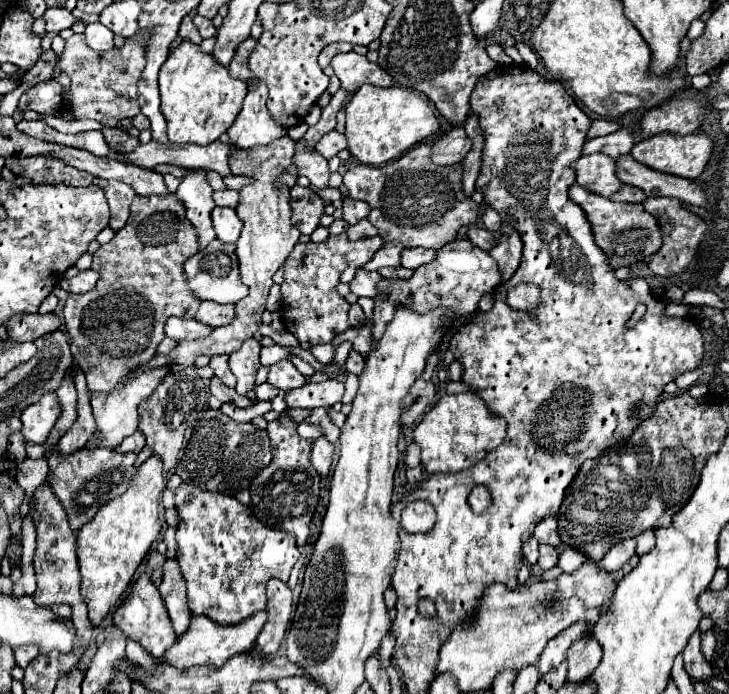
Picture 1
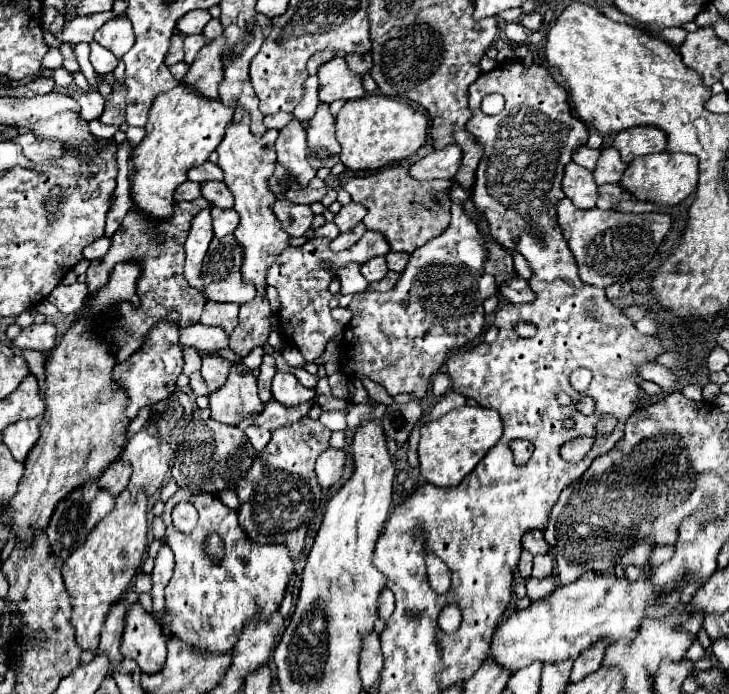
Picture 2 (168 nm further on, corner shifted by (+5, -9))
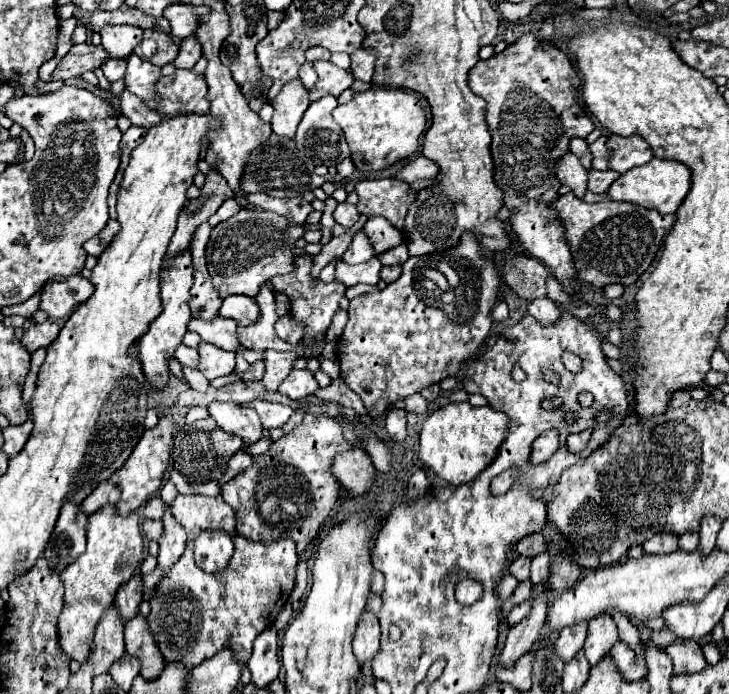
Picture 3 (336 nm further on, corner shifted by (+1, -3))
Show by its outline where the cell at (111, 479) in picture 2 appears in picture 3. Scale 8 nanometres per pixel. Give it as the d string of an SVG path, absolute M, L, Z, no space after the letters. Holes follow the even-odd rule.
M104 481L104 483L100 483L84 501L82 501L82 509L88 513L88 515L92 515L92 513L96 513L98 509L102 509L104 505L114 505L114 503L118 503L118 499L120 499L120 489L116 487L116 485L112 485L110 481Z

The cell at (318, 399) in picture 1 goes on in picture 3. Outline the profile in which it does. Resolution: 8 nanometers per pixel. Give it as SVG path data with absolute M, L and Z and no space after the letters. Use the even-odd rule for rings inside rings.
M252 401L252 405L248 405L248 407L252 407L258 413L264 429L282 427L292 415L292 409L288 405L274 405L268 401Z

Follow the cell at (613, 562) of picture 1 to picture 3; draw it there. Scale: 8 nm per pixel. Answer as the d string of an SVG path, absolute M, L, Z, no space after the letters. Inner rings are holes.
M654 535L642 545L644 553L658 555L658 553L672 553L678 549L678 535Z

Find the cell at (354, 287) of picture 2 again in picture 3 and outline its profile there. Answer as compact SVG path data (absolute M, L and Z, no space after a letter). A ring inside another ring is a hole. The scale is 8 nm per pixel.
M358 229L358 231L354 233L354 239L352 239L348 251L342 255L342 259L344 259L346 263L364 263L364 261L372 259L374 255L376 255L376 253L374 253L372 243L368 241L364 229Z

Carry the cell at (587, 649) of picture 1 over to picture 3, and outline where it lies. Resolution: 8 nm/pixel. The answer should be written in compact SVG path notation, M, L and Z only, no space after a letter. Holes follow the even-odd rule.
M603 613L588 623L588 637L584 643L584 653L590 665L596 665L618 641L618 629L612 617Z

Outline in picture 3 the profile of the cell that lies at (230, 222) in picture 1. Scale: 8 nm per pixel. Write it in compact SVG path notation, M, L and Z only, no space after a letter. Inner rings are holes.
M226 199L222 205L220 205L220 209L208 219L208 223L212 225L212 227L216 227L220 221L226 221L226 219L230 219L232 215L236 215L240 211L240 205L238 205L238 201L236 199Z

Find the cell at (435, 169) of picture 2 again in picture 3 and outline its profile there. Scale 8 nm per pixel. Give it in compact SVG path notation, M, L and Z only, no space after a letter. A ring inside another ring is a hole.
M424 155L412 159L410 163L406 163L396 175L394 179L406 181L406 183L414 183L420 179L432 179L436 177L436 163L432 163L430 159L426 159Z

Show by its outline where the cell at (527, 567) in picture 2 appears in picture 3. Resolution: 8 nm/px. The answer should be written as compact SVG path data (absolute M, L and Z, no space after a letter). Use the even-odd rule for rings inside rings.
M518 557L512 561L512 565L508 567L508 573L518 579L518 581L526 581L530 575L530 559L526 557Z

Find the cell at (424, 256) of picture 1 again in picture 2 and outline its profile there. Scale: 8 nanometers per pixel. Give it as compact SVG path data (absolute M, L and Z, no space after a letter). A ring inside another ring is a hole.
M388 253L386 255L390 271L398 271L398 273L402 273L406 269L408 259L410 259L410 255L404 255L404 253Z

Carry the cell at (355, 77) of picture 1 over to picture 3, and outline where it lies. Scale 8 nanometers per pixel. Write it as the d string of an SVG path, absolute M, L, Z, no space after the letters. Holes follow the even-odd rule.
M316 61L314 71L318 75L318 81L310 89L310 101L318 101L324 95L338 97L344 89L348 89L354 83L352 73L332 65L330 61Z

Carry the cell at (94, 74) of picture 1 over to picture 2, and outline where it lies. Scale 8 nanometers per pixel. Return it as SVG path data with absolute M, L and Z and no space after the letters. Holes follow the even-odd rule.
M104 75L100 79L106 81L106 83L110 83L112 93L106 97L106 107L104 107L104 113L98 117L98 121L120 127L126 121L126 117L124 117L124 99L126 99L128 89L114 75Z

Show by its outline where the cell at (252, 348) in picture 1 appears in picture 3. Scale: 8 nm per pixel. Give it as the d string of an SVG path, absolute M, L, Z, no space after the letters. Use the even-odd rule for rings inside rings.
M210 403L210 415L216 419L220 429L226 433L240 435L244 443L256 443L262 439L262 425L258 415L244 405L238 403Z

